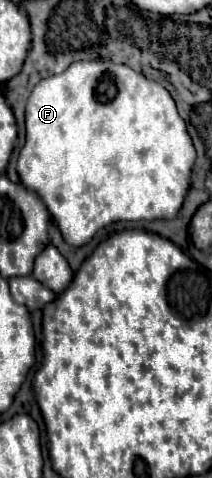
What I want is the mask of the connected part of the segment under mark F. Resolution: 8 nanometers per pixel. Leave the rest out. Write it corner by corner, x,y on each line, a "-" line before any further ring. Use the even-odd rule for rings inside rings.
97,59
97,61
75,61
75,65
69,65
63,73
45,77
35,85
35,89
31,91
29,101
27,101
25,125
27,125
27,139
25,139
25,145
23,145
23,149
19,153
19,161
17,161
19,179
27,189
35,191
43,199
43,203
47,205
47,209
49,209
53,221
57,223
63,239
69,245
81,247
81,245
89,243
93,239
93,235
99,229
107,227
109,223
173,219
179,213
179,209
185,201
185,195
189,191
191,167
195,163
195,147
193,147
193,141
191,141
191,135
187,131
183,117
177,113
173,97
169,95
169,91
161,83
147,79
145,75
133,71
127,65
117,65
117,63
101,61
101,59

